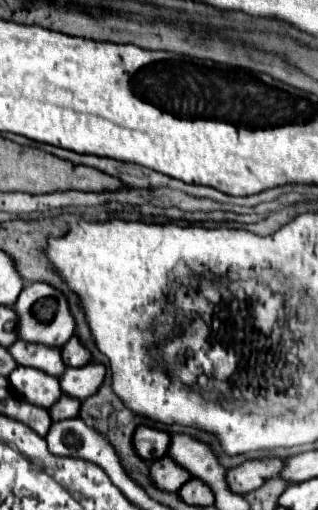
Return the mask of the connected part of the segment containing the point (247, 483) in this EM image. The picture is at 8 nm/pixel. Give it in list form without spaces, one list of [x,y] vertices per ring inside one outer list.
[[[264,457],[264,459],[248,459],[238,467],[228,471],[230,489],[236,493],[248,493],[270,477],[280,477],[280,471],[286,467],[286,459],[280,457]]]

